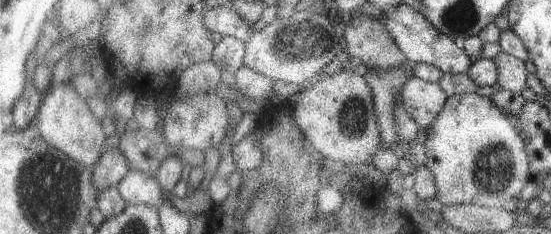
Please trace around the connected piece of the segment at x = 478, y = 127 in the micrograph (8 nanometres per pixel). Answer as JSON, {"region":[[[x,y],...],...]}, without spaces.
{"region":[[[478,93],[450,96],[447,107],[428,129],[428,133],[427,167],[435,174],[439,190],[437,198],[444,206],[480,203],[481,206],[497,206],[499,209],[519,213],[518,203],[522,191],[533,180],[531,157],[517,118],[504,112],[492,96],[482,97]]]}

